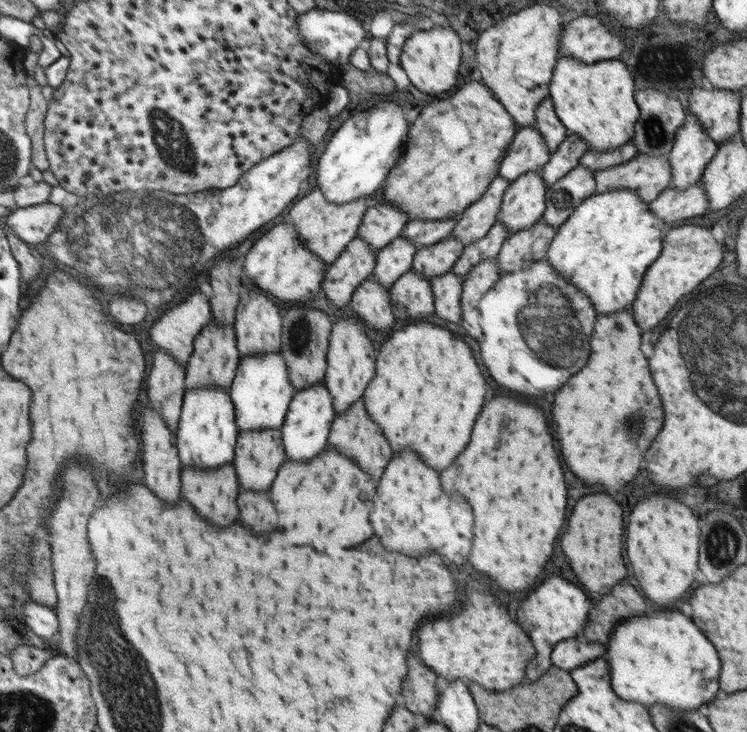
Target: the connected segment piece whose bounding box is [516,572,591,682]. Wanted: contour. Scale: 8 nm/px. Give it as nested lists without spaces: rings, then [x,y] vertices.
[[[550,574],[540,586],[536,586],[522,602],[518,602],[518,622],[531,635],[536,648],[536,660],[532,660],[532,668],[528,668],[528,681],[538,682],[551,666],[551,652],[554,645],[567,638],[581,636],[590,616],[590,602],[586,594],[562,578],[562,574]]]

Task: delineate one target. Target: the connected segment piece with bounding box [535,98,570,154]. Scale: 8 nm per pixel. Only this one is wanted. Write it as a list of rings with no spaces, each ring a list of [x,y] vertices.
[[[551,98],[544,99],[538,105],[535,115],[537,129],[543,134],[552,154],[570,132],[558,118]]]

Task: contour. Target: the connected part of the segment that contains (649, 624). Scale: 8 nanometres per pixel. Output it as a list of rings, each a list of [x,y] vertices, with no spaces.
[[[680,610],[624,620],[612,632],[605,659],[612,670],[614,691],[624,700],[643,704],[647,709],[664,705],[685,711],[702,710],[716,700],[720,690],[718,652]]]

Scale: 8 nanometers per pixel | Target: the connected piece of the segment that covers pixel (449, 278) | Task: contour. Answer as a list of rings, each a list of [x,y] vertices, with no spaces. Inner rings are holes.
[[[446,273],[431,278],[434,289],[435,313],[448,320],[460,323],[463,319],[463,280],[456,273]]]

